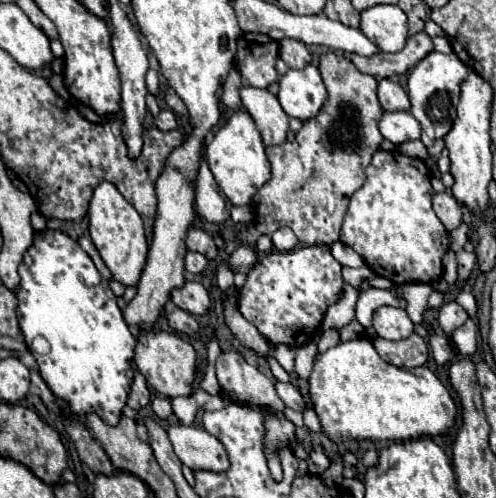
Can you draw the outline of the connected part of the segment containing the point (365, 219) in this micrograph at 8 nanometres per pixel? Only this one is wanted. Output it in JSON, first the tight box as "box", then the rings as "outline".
{"box":[341,150,449,286],"outline":[[[377,150],[373,154],[371,164],[367,166],[367,180],[365,184],[351,196],[347,216],[343,220],[341,228],[341,242],[351,246],[355,252],[363,256],[367,266],[387,280],[391,280],[397,286],[411,284],[411,282],[423,282],[433,284],[441,280],[443,274],[443,256],[449,250],[449,232],[437,218],[437,214],[431,208],[433,188],[431,188],[431,172],[425,166],[423,160],[405,156],[401,152],[383,152]]]}

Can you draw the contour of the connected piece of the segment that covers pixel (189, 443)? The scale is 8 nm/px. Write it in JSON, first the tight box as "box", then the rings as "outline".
{"box":[167,424,229,474],"outline":[[[177,424],[167,434],[177,458],[191,470],[209,470],[215,474],[229,470],[229,456],[223,444],[207,430]]]}

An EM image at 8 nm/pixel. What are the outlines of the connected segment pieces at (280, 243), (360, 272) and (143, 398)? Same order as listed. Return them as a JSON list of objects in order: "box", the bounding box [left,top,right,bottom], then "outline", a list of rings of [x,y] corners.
[{"box":[271,226,299,252],"outline":[[[287,226],[277,228],[271,238],[273,238],[273,246],[275,246],[277,250],[283,250],[283,252],[293,250],[293,248],[297,246],[297,242],[299,242],[297,236],[295,236],[295,232],[293,232],[291,228],[287,228]]]},{"box":[343,266,371,286],"outline":[[[343,266],[343,280],[351,286],[359,286],[365,278],[371,276],[371,270],[367,266],[363,268],[349,268],[349,266]]]},{"box":[127,372,151,410],"outline":[[[139,372],[135,374],[135,380],[131,384],[131,394],[129,394],[129,402],[127,404],[131,408],[135,408],[135,410],[141,410],[141,408],[145,408],[145,406],[151,404],[151,392],[147,388],[145,378]]]}]

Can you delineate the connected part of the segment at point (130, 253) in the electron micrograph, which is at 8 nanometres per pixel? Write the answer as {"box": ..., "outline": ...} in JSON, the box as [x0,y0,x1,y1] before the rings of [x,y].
{"box":[89,182,147,286],"outline":[[[101,182],[89,202],[89,234],[113,278],[123,286],[137,286],[147,258],[143,220],[111,182]]]}

